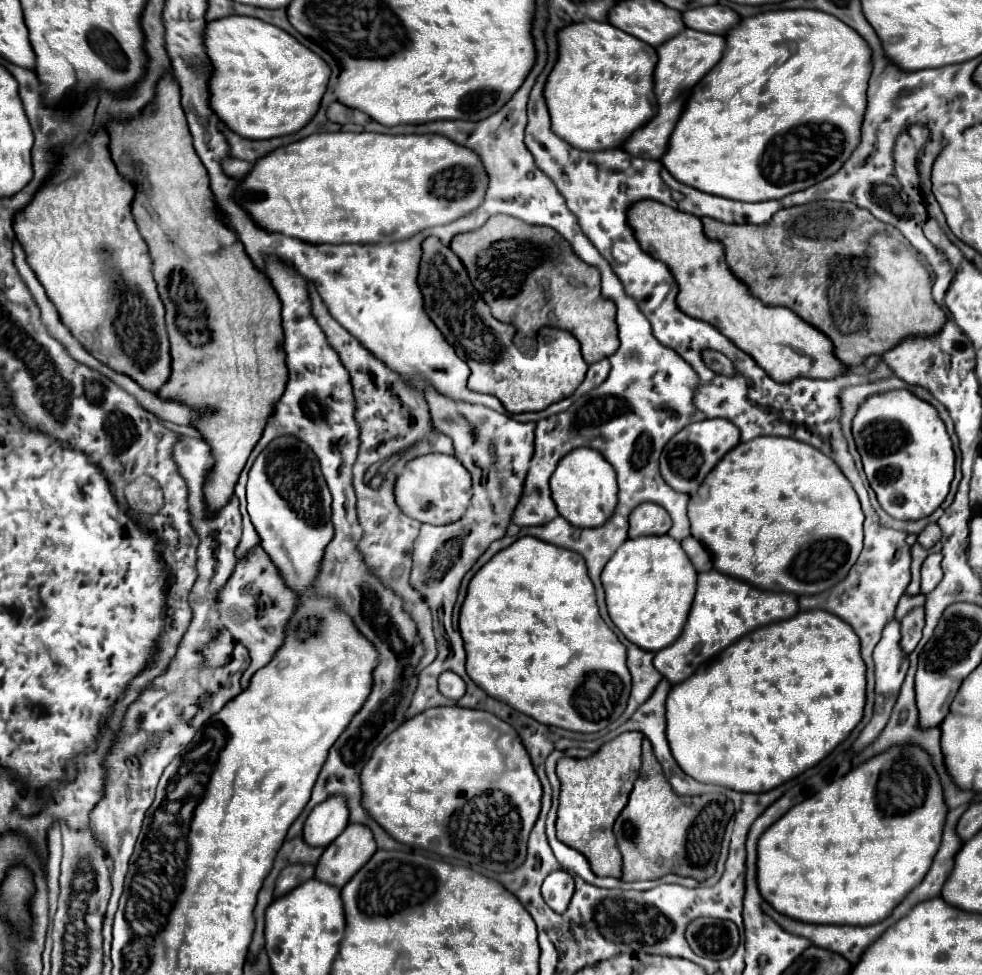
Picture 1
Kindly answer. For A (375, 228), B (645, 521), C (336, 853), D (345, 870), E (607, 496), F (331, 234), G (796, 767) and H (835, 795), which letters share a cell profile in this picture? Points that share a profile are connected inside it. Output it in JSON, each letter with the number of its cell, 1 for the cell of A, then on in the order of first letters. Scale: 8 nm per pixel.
{"A":1,"B":2,"C":3,"D":3,"E":4,"F":1,"G":5,"H":6}

